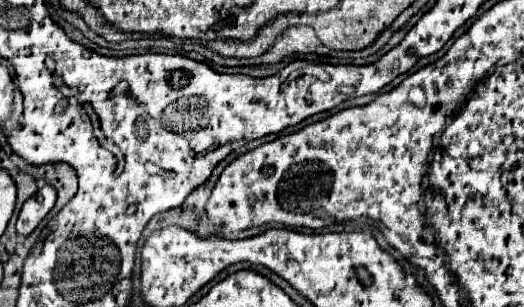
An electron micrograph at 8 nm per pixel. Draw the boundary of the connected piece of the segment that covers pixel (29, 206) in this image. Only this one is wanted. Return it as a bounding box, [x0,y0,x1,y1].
[17,185,55,235]

